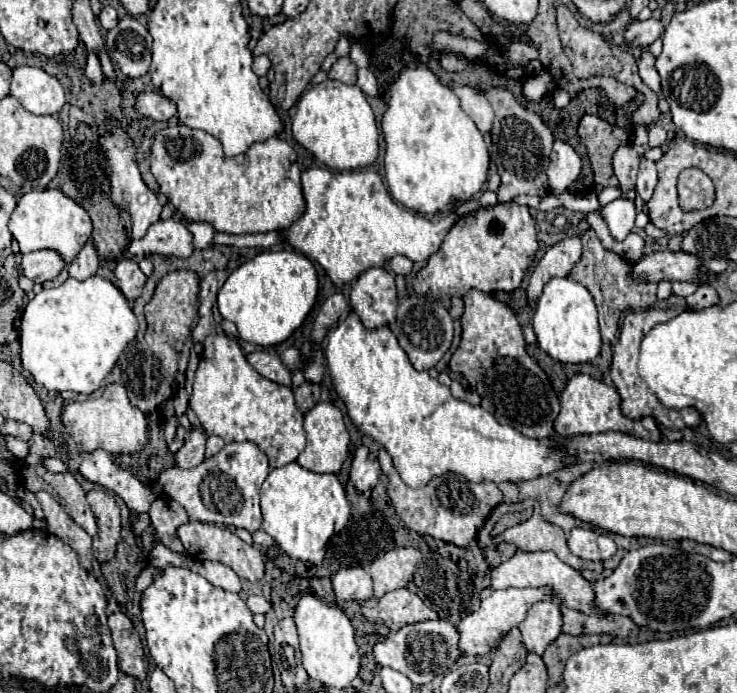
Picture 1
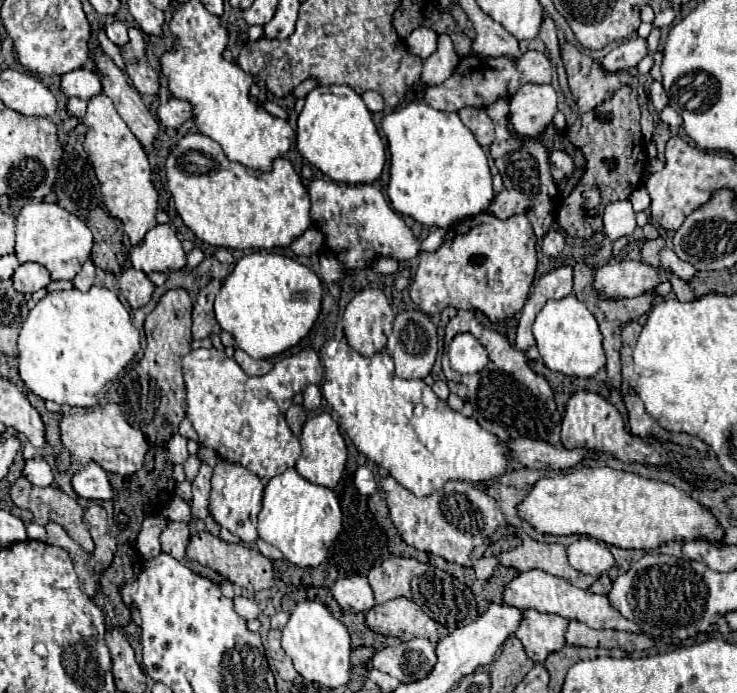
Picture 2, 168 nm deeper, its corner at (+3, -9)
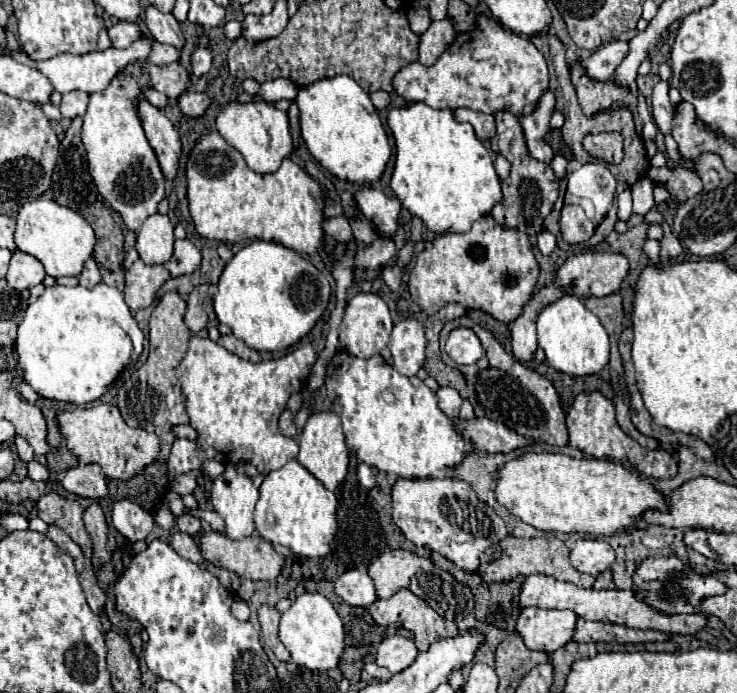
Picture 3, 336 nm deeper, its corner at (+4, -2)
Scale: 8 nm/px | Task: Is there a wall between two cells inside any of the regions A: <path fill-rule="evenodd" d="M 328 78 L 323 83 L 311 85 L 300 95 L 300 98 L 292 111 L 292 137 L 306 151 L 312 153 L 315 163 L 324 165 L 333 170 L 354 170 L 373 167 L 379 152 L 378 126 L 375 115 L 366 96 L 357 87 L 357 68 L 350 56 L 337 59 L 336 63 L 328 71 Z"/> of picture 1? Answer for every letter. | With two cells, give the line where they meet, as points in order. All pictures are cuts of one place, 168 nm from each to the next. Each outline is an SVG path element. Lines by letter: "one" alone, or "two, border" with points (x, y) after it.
A: two, border (329, 79), (332, 78), (347, 84), (355, 84)

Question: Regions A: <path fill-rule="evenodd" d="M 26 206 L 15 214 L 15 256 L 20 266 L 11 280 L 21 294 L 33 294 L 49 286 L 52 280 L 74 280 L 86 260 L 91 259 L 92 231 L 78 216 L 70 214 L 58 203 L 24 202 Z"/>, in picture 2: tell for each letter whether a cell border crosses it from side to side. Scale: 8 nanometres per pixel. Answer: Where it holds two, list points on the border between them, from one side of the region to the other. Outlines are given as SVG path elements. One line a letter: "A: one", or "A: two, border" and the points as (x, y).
A: two, border (21, 263), (25, 261), (39, 263), (47, 271), (51, 279)

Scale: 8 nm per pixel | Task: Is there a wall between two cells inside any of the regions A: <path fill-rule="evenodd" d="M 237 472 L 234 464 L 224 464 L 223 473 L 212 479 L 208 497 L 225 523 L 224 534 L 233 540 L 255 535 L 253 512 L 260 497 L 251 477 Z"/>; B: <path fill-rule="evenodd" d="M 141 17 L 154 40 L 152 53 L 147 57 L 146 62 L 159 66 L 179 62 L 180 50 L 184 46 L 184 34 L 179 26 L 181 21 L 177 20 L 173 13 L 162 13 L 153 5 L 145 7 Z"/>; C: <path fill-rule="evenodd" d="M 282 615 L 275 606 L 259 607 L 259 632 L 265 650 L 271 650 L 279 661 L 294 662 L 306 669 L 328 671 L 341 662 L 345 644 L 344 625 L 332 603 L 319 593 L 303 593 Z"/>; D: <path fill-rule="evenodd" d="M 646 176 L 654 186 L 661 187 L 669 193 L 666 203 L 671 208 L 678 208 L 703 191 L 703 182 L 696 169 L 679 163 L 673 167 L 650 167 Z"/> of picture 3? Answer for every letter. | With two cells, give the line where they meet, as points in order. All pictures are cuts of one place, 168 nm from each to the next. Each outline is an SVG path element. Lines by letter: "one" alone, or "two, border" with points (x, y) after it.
A: one
B: two, border (154, 41), (172, 44), (179, 50)
C: two, border (281, 615), (277, 636), (288, 651), (292, 661)
D: one

